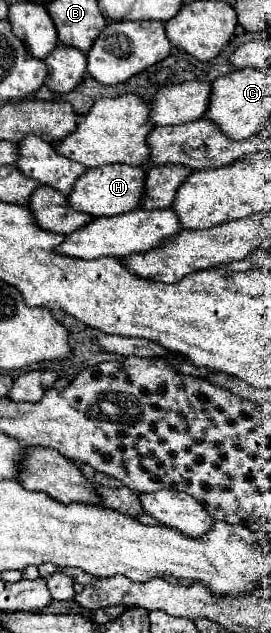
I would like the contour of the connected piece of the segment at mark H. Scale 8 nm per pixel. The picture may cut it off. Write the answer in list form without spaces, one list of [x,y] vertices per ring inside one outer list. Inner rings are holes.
[[[101,165],[95,169],[87,169],[73,185],[73,191],[67,195],[69,205],[75,211],[93,215],[93,217],[111,217],[119,213],[127,213],[137,209],[139,195],[143,195],[143,167],[133,165]]]

